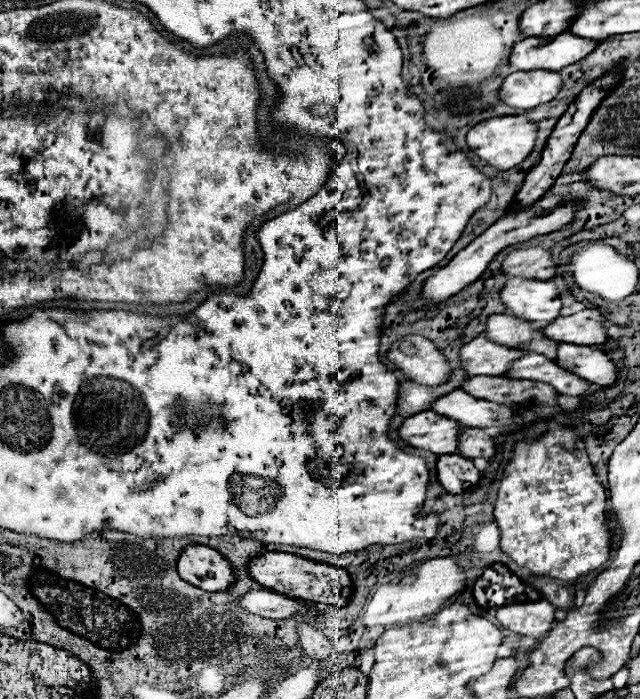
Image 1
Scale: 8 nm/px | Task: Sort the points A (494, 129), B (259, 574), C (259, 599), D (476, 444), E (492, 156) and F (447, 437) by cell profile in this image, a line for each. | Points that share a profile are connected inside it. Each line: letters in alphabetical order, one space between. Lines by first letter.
A E
B
C
D
F

